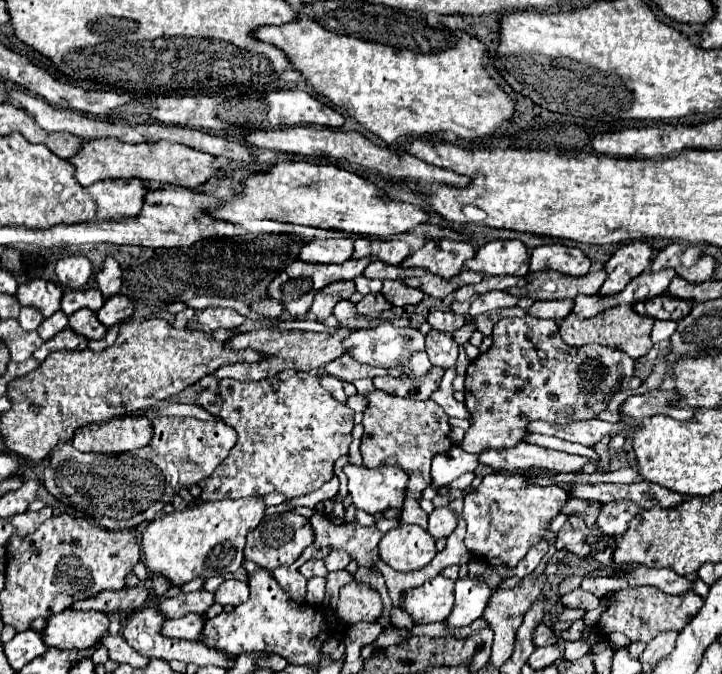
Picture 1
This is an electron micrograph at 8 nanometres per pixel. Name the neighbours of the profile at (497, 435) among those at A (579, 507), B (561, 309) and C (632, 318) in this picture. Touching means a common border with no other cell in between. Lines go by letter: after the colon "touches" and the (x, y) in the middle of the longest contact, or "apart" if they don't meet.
A: apart
B: touches (542, 318)
C: touches (592, 343)

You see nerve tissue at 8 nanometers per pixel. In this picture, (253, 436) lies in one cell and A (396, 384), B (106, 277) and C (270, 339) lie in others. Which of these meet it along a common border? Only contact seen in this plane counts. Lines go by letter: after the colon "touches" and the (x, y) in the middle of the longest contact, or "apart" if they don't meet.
A: apart
B: apart
C: touches (268, 377)

